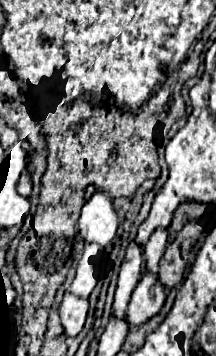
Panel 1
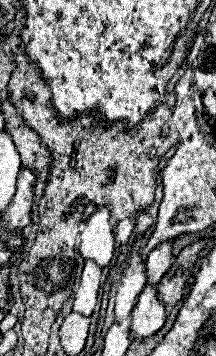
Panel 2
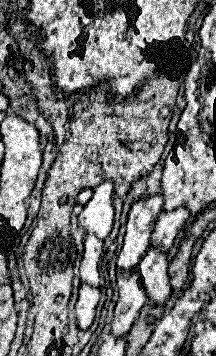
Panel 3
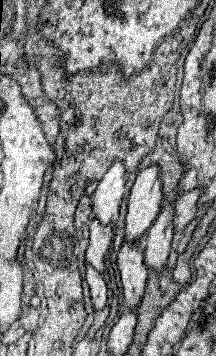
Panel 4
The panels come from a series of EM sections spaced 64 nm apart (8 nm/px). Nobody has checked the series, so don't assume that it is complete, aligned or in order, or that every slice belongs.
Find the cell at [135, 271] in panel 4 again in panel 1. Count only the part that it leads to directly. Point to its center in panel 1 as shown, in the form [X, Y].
[111, 342]

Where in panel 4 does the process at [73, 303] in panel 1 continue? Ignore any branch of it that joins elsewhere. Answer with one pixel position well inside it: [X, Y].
[98, 290]

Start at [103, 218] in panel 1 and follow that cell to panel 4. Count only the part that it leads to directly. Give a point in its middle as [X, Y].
[105, 203]

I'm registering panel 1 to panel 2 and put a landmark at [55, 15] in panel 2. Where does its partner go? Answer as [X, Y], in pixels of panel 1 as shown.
[39, 14]

